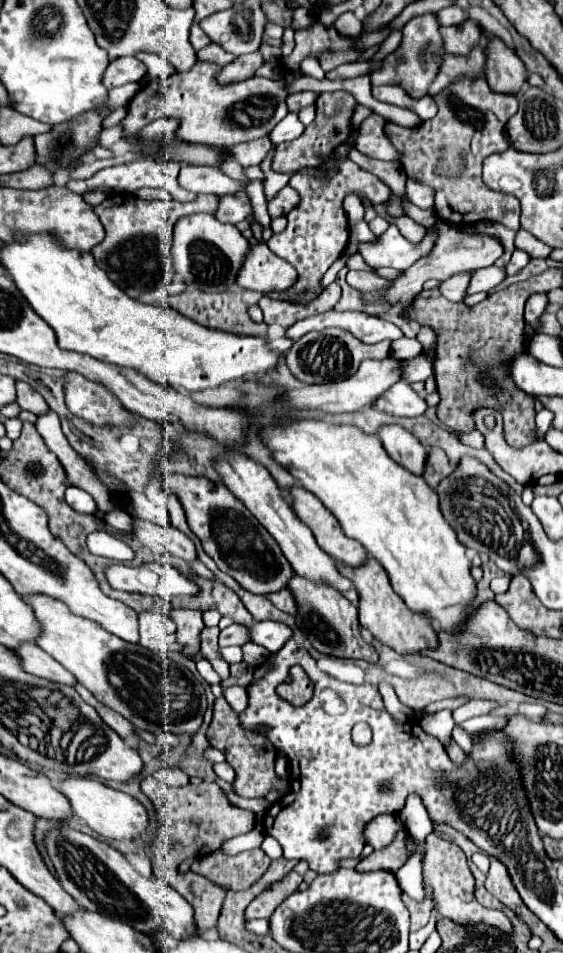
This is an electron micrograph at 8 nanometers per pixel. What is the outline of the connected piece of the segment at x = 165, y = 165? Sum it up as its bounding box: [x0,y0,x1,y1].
[66,160,196,202]

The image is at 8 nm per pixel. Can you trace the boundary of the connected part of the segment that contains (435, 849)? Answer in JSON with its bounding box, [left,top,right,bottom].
[406,832,514,934]

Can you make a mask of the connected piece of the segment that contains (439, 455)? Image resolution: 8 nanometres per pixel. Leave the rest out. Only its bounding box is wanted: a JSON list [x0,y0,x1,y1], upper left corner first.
[422,448,452,488]

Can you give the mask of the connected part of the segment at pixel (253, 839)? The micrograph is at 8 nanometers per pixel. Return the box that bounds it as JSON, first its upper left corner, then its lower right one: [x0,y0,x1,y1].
[220,824,266,856]

